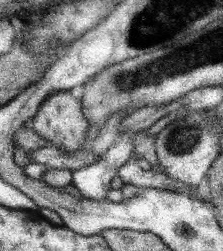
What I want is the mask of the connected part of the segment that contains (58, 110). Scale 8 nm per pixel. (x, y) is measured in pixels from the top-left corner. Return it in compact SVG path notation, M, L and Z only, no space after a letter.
M70 91L50 93L38 107L30 127L62 151L83 148L84 137L91 123L82 111L82 102L72 97Z

